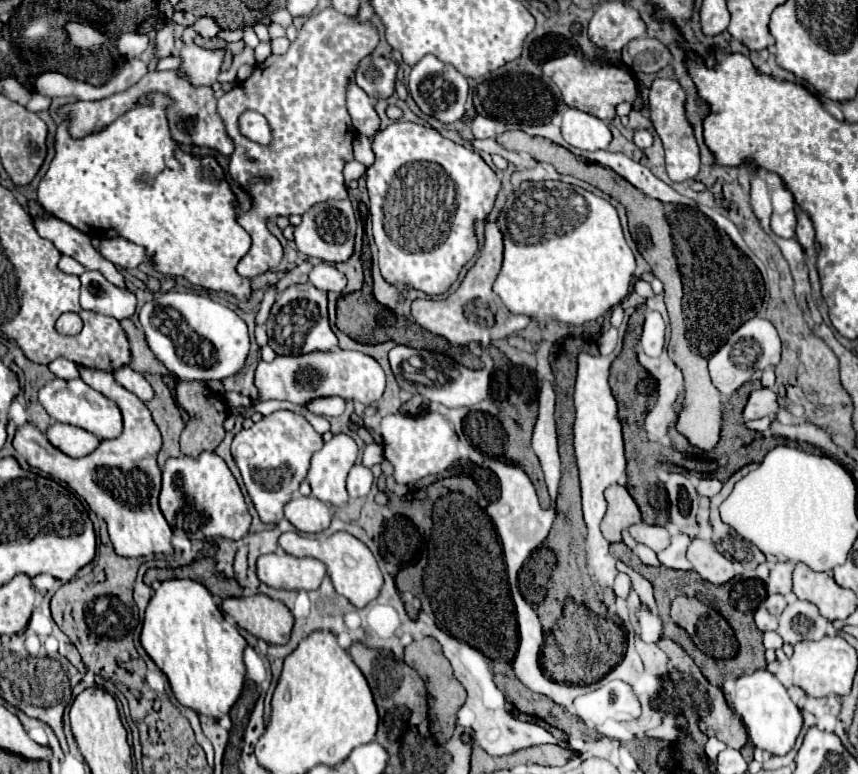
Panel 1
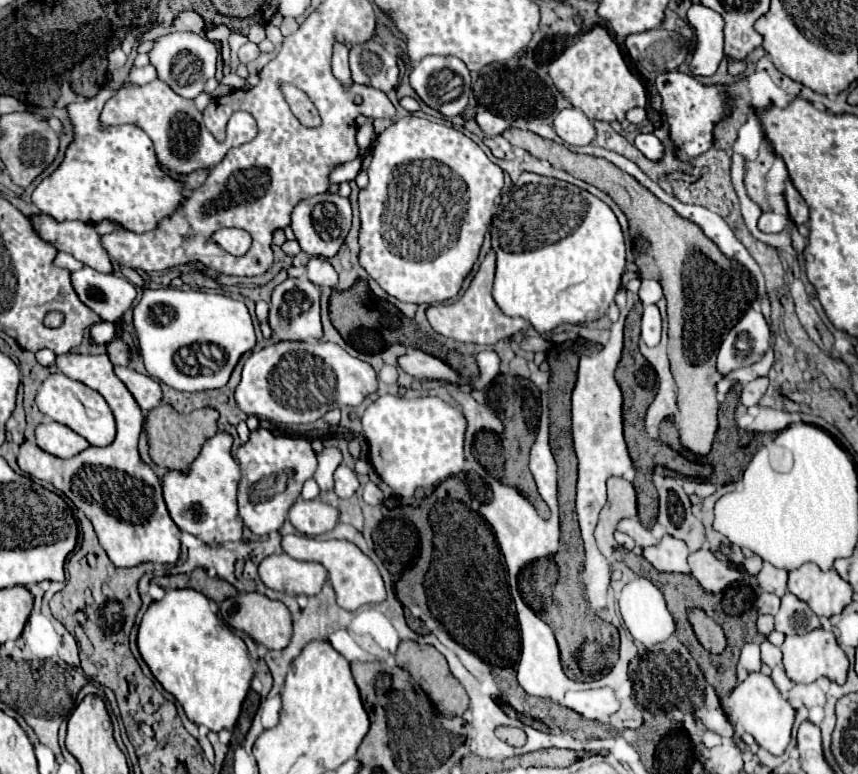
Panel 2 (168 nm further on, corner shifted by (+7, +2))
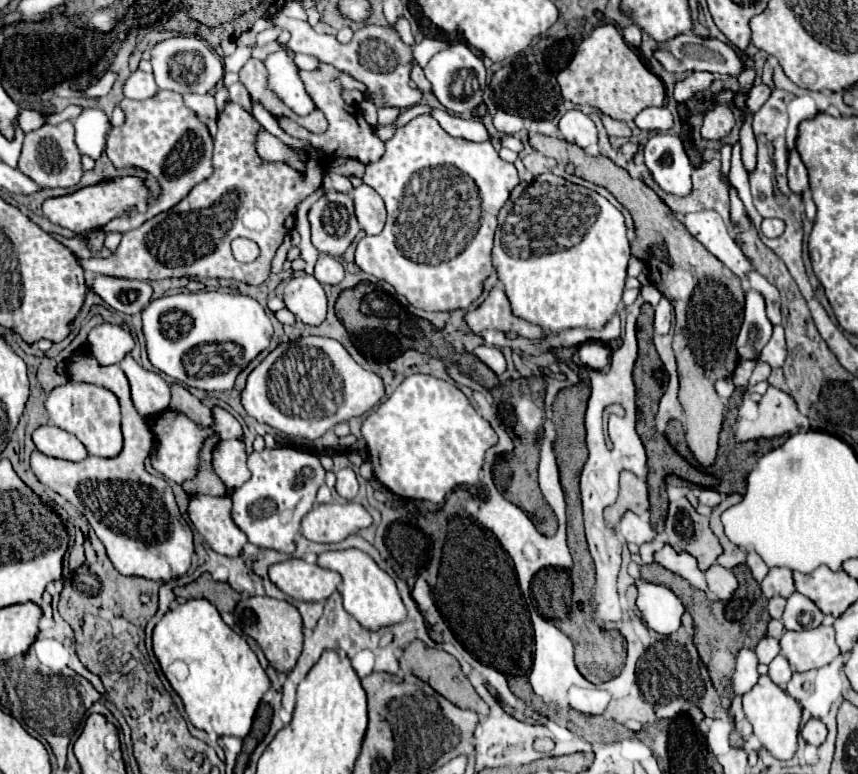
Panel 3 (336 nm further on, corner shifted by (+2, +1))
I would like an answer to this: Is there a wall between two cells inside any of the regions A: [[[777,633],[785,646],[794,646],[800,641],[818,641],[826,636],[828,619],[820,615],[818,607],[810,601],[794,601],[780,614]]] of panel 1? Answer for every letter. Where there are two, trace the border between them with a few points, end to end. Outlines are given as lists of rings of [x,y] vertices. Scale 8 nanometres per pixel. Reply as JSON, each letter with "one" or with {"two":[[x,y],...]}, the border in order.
{"A":"one"}

